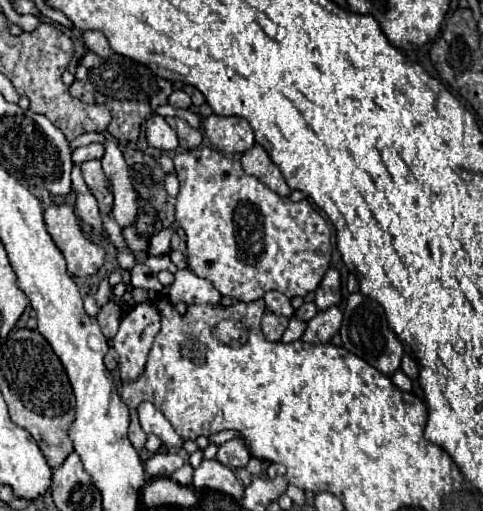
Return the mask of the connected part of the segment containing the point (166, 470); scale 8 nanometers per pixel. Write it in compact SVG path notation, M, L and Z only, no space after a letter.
M161 452L161 454L153 454L145 462L145 474L147 478L161 478L161 476L169 478L181 466L183 466L183 458L177 452Z

